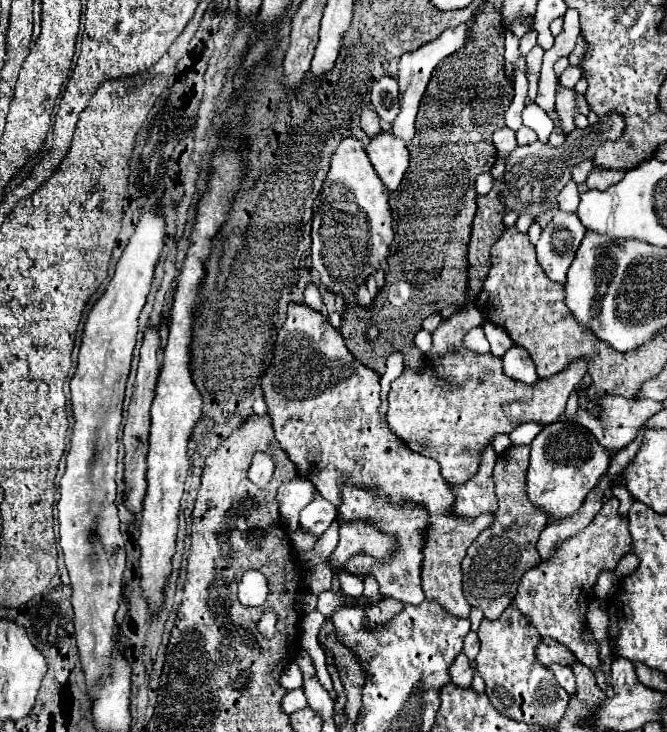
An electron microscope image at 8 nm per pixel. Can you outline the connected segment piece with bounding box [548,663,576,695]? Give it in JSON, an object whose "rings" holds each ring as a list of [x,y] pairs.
{"rings":[[[554,663],[554,665],[550,665],[548,667],[552,673],[554,673],[554,677],[556,677],[556,681],[572,695],[574,693],[574,689],[576,689],[576,683],[574,683],[574,673],[572,673],[572,669],[570,667],[562,667],[562,665],[558,665],[558,663]]]}

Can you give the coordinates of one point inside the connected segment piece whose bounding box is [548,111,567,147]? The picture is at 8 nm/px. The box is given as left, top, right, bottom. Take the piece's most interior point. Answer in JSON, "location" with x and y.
{"location":[557,137]}

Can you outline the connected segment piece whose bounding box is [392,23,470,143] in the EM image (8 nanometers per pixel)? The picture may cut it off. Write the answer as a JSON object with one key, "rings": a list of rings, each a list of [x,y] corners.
{"rings":[[[460,23],[458,27],[450,29],[450,31],[444,31],[438,39],[426,43],[424,47],[420,47],[418,51],[412,51],[412,53],[404,53],[402,59],[400,59],[400,113],[396,117],[396,121],[392,123],[392,133],[400,139],[404,139],[404,143],[410,143],[412,137],[414,137],[414,119],[416,119],[416,113],[418,113],[418,105],[420,105],[420,99],[424,95],[424,89],[430,81],[430,73],[434,71],[434,67],[448,55],[452,55],[454,51],[462,49],[464,43],[470,39],[470,23]]]}

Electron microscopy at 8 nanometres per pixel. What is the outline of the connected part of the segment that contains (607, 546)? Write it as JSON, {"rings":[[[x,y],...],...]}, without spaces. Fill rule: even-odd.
{"rings":[[[618,483],[612,489],[612,495],[606,497],[602,511],[586,529],[566,539],[566,543],[562,543],[548,561],[538,563],[536,567],[524,573],[518,585],[518,593],[514,597],[518,611],[530,619],[530,623],[538,629],[542,637],[552,637],[558,643],[566,645],[576,655],[576,659],[588,665],[590,669],[600,667],[600,659],[598,659],[598,649],[580,639],[580,631],[586,623],[586,609],[588,609],[588,603],[594,599],[594,593],[598,599],[608,599],[614,593],[618,579],[612,569],[618,565],[622,555],[630,553],[630,541],[632,541],[628,533],[628,523],[624,519],[628,517],[628,509],[632,507],[634,497],[624,487],[624,483]],[[618,501],[620,501],[620,509],[618,509]],[[596,577],[598,577],[598,583],[596,583]]]}

